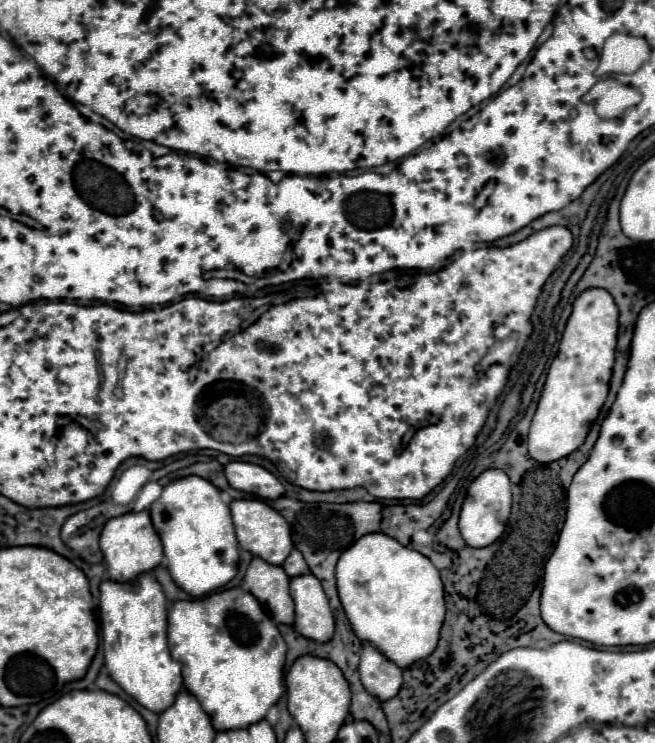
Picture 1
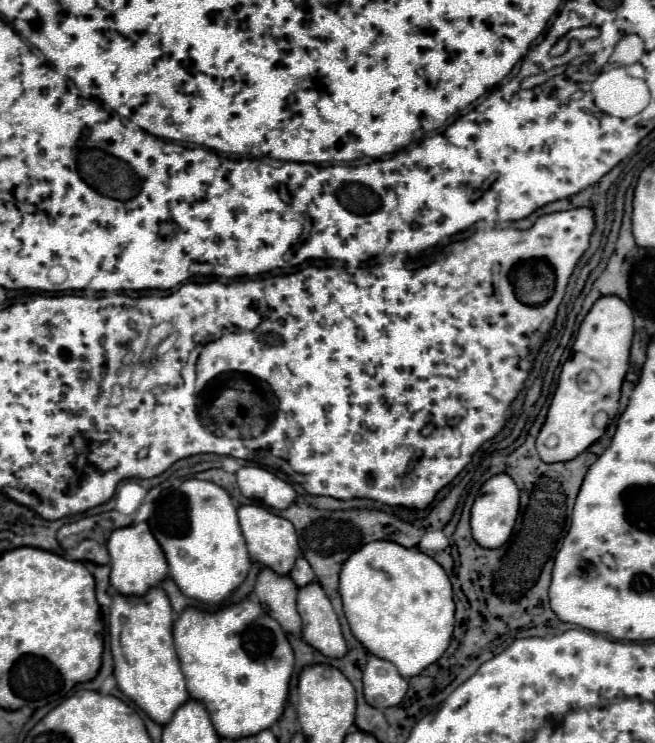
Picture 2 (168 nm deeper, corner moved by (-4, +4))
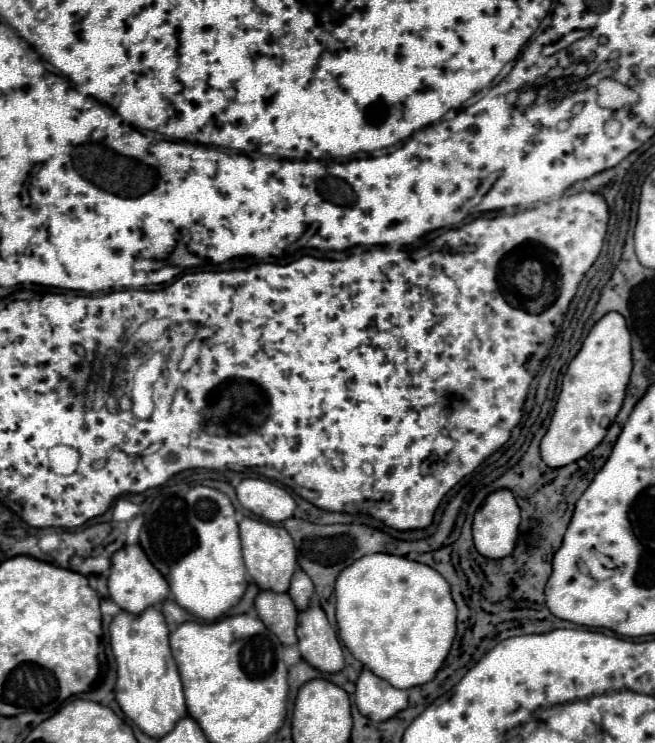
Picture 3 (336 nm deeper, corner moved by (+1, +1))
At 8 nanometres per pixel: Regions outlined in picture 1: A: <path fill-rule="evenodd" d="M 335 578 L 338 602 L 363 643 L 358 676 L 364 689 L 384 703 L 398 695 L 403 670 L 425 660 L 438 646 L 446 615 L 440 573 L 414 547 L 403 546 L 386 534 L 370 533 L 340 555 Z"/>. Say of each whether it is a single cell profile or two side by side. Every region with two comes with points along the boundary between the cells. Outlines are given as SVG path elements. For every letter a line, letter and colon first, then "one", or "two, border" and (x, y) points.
A: two, border (363, 643), (370, 643), (378, 648), (402, 671)

